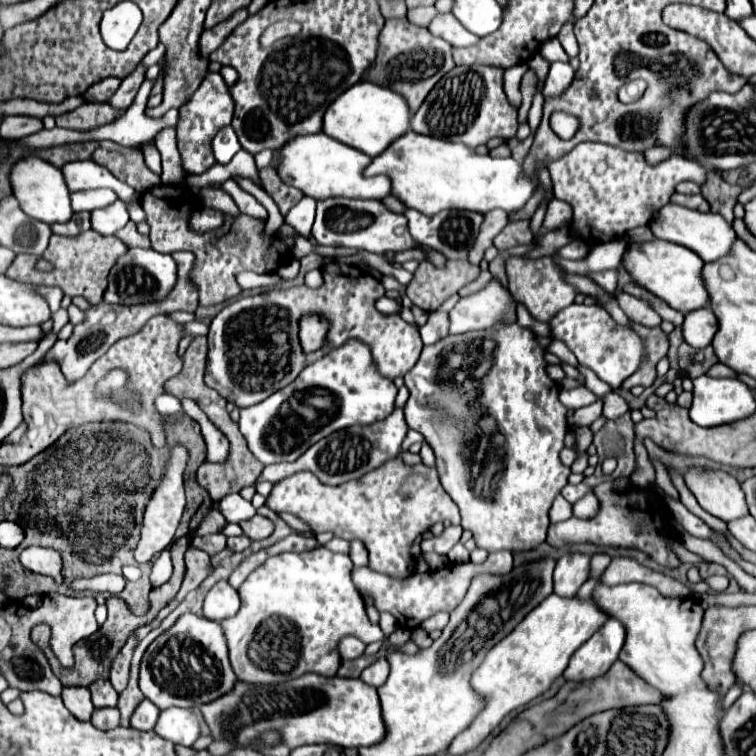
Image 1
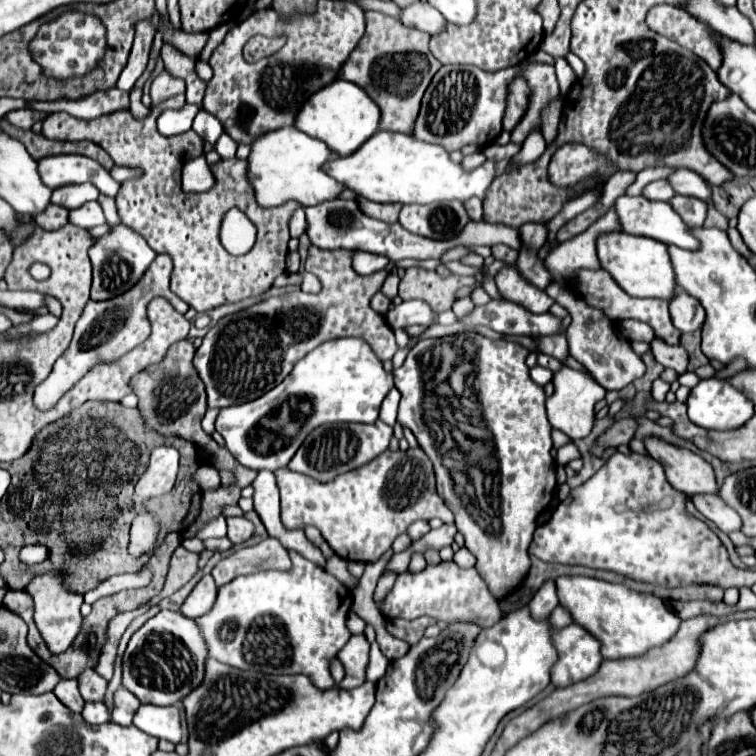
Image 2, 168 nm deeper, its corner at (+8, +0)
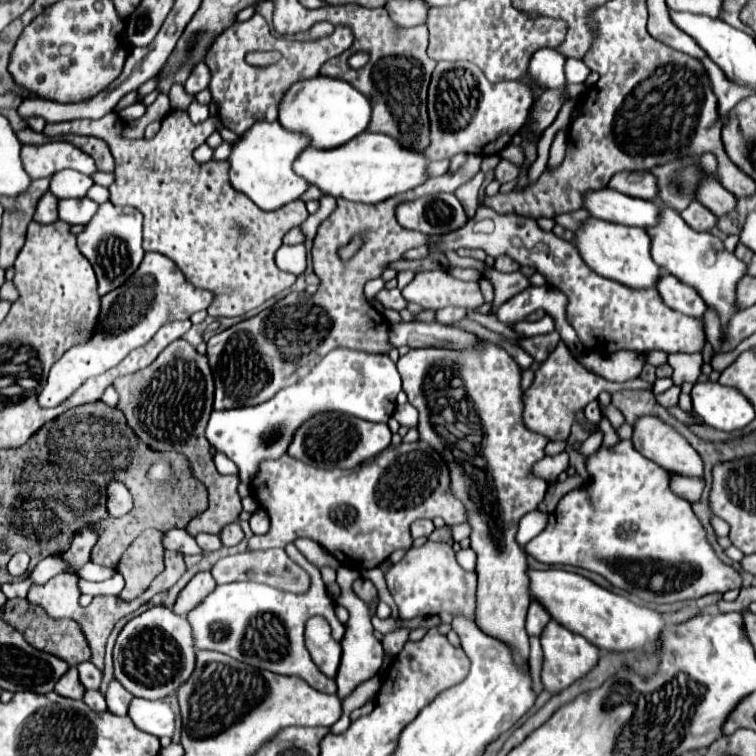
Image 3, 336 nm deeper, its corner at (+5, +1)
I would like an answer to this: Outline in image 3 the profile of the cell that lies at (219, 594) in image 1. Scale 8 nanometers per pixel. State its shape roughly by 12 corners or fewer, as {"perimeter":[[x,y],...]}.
{"perimeter":[[210,571],[198,575],[178,595],[172,611],[186,617],[214,591]]}

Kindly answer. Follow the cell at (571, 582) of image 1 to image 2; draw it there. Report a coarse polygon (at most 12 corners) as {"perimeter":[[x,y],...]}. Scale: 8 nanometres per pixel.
{"perimeter":[[547,580],[529,602],[531,618],[545,620],[559,604],[555,582]]}

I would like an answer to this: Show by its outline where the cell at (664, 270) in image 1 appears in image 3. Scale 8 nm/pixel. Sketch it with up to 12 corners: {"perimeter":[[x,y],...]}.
{"perimeter":[[588,219],[576,233],[586,265],[630,289],[656,287],[650,235]]}

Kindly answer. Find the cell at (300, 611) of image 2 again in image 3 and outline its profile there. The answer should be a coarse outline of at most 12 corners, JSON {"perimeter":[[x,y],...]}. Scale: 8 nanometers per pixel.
{"perimeter":[[318,567],[306,593],[254,581],[218,585],[188,613],[196,649],[302,677],[336,683],[316,667],[304,625],[320,615],[338,641]]}

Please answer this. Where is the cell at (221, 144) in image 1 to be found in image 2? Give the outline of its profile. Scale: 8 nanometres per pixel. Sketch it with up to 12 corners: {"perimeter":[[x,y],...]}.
{"perimeter":[[203,108],[193,120],[205,142],[215,144],[223,134],[221,122]]}

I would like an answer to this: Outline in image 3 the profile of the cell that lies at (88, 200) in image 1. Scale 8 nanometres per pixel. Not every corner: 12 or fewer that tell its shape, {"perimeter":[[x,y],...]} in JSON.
{"perimeter":[[64,169],[50,181],[58,199],[82,199],[92,177]]}

